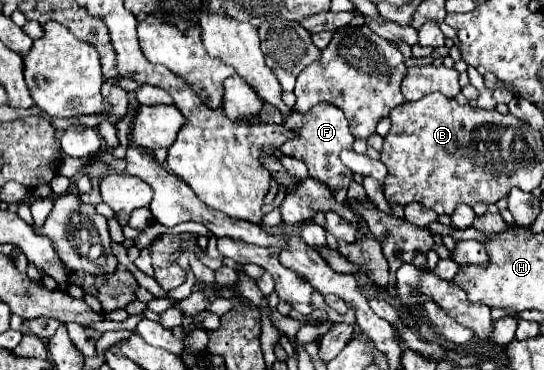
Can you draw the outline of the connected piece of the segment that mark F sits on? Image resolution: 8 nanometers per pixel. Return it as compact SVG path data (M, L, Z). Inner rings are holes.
M319 104L319 106L313 106L309 112L305 112L302 121L303 127L295 130L297 142L285 142L279 150L297 160L303 160L309 168L309 176L327 184L331 190L335 190L335 192L341 188L347 190L349 184L353 182L353 172L347 166L343 166L343 162L339 160L339 152L343 148L351 148L351 144L355 142L355 138L349 132L347 118L343 116L343 112L337 106Z

